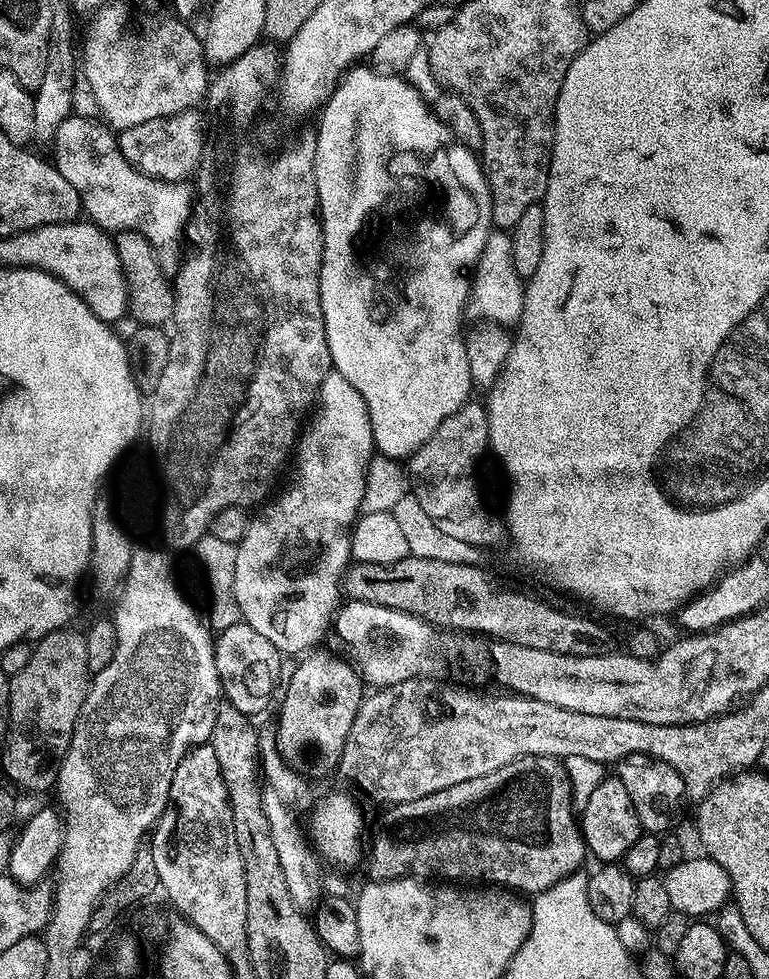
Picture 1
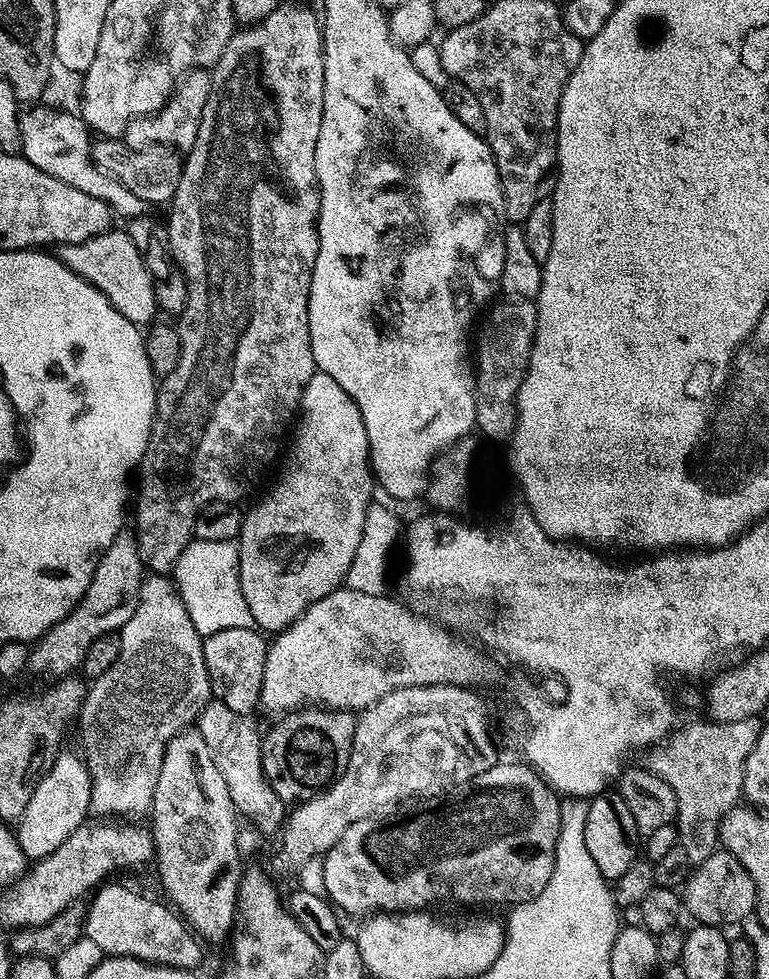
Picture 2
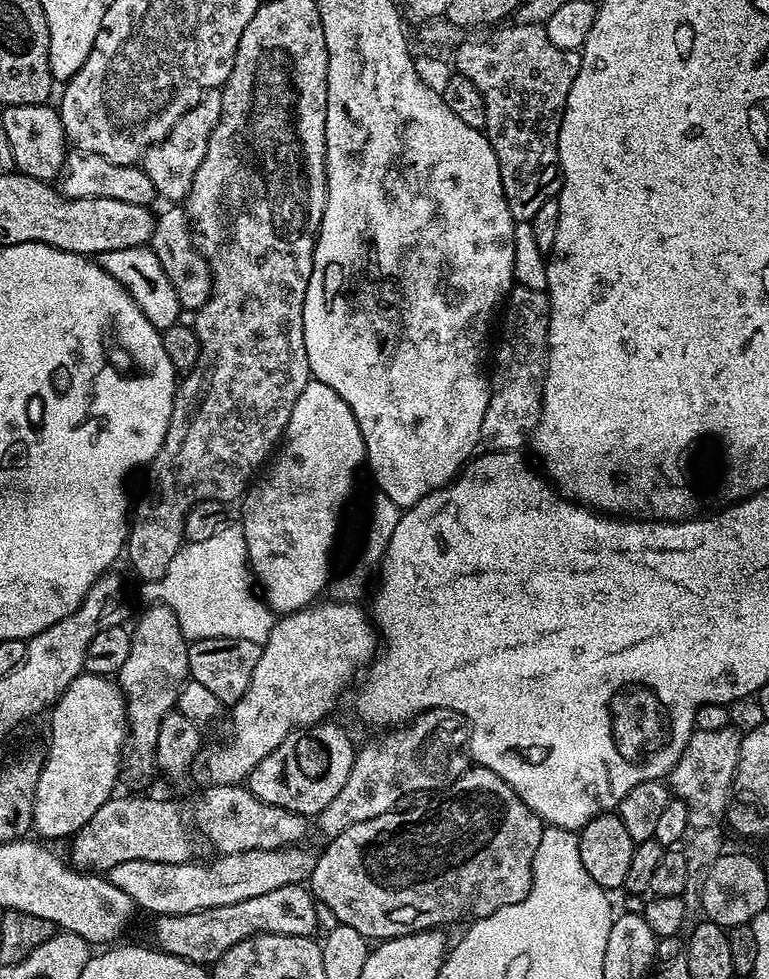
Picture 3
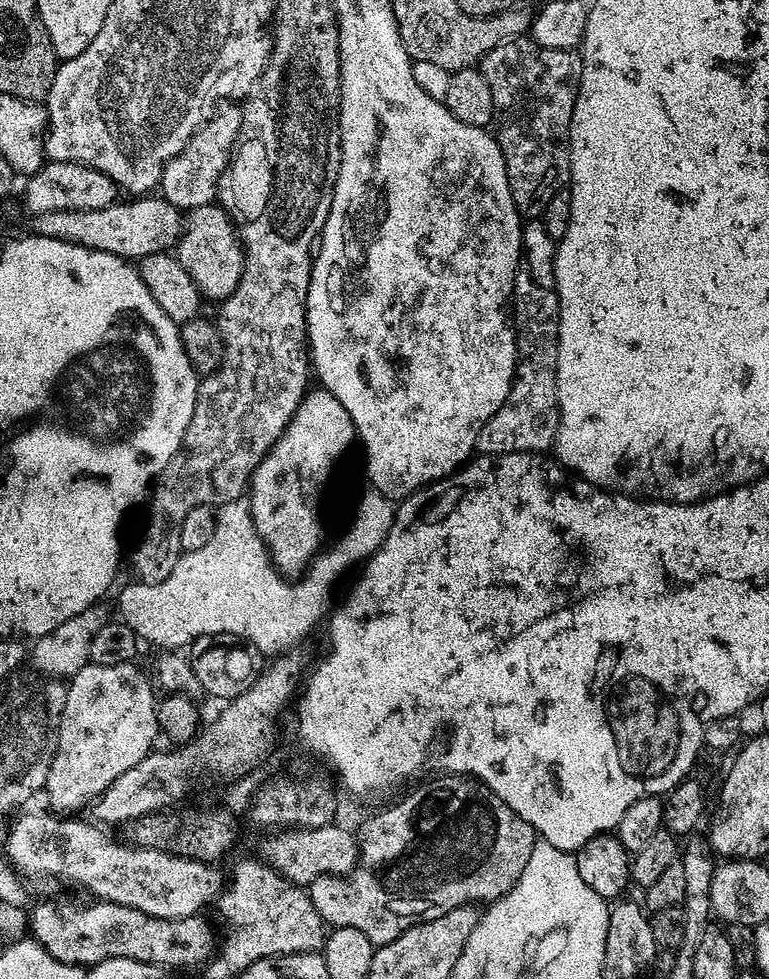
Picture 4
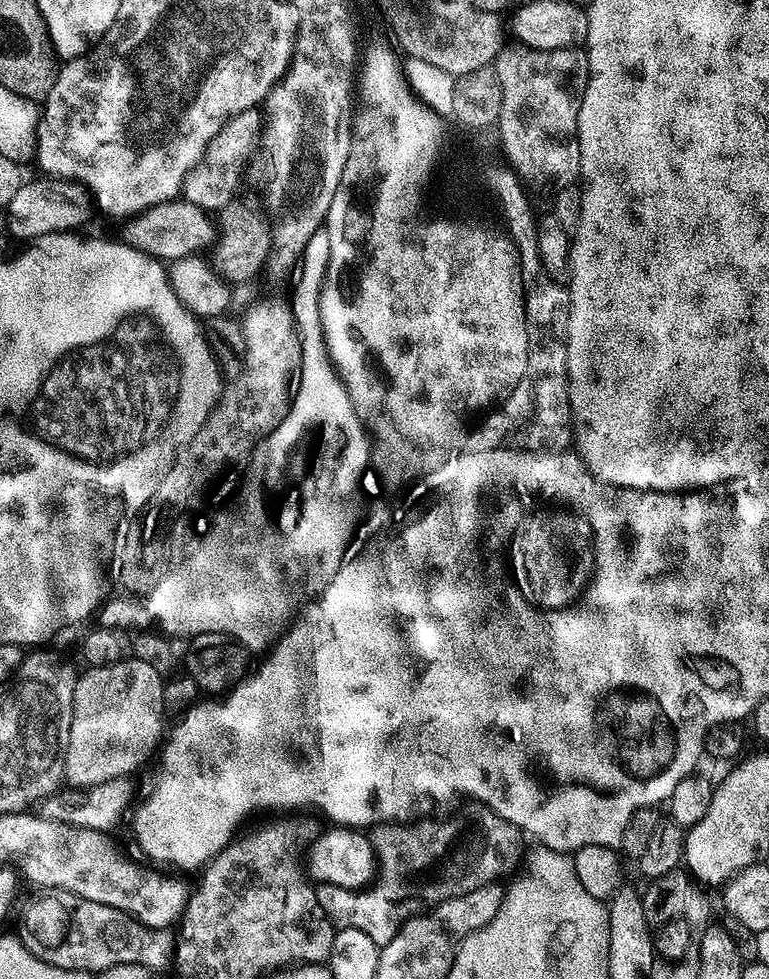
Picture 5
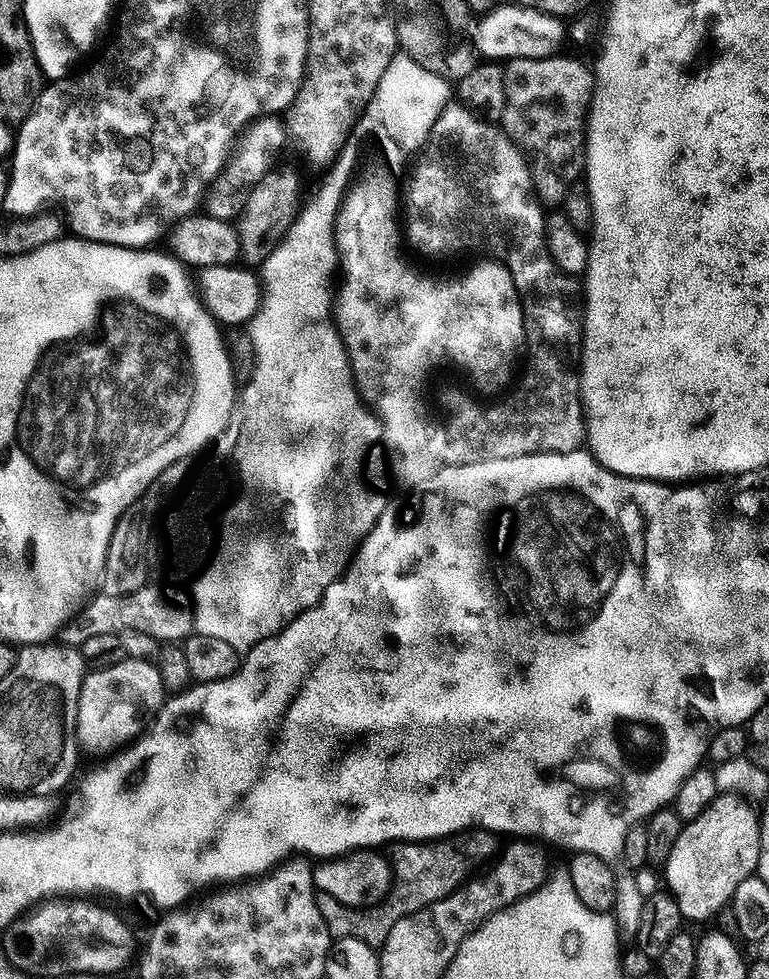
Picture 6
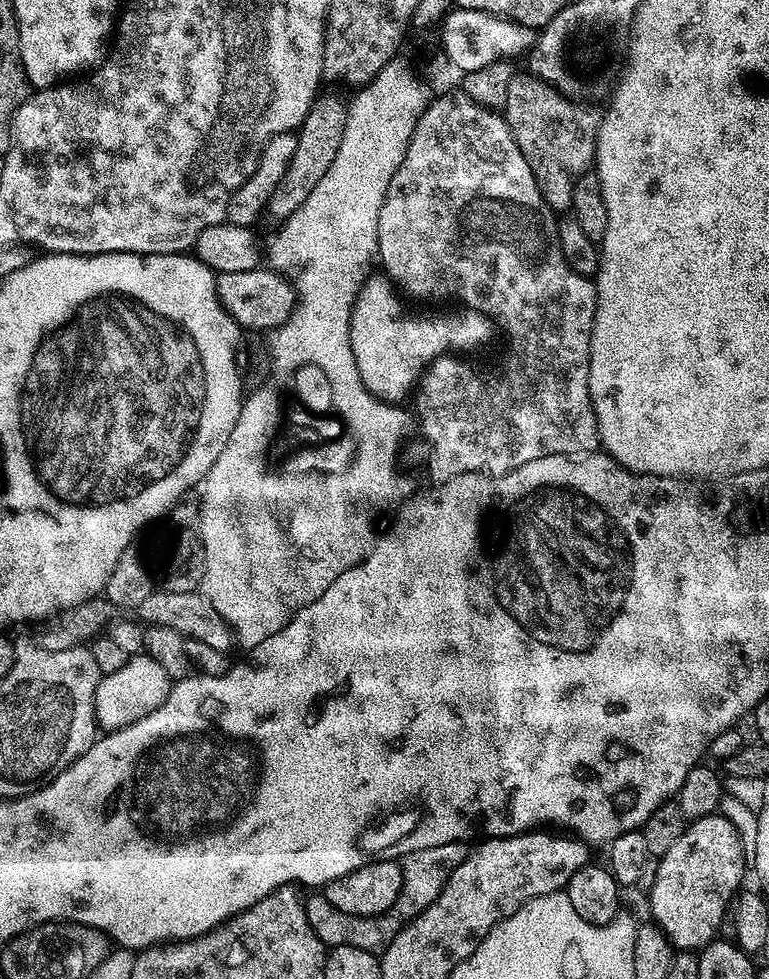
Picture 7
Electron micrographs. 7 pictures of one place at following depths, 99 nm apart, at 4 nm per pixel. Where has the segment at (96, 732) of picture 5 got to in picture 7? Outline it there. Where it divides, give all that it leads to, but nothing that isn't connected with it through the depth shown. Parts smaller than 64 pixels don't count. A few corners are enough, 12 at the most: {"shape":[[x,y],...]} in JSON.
{"shape":[[154,657],[101,676],[97,725],[115,730],[166,702],[173,683]]}

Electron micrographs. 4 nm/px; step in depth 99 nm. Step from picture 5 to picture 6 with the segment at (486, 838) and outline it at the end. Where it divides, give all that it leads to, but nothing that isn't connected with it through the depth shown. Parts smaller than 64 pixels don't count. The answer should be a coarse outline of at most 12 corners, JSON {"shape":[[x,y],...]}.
{"shape":[[469,830],[391,849],[392,889],[348,908],[319,893],[333,938],[381,949],[398,918],[450,893],[484,852]]}

